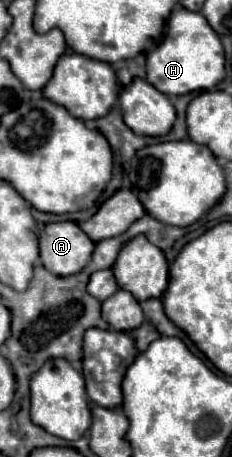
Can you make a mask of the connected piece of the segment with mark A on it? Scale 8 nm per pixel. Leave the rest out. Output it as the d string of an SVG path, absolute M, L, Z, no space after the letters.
M76 222L46 224L40 234L40 260L56 276L80 272L92 258L94 242Z

